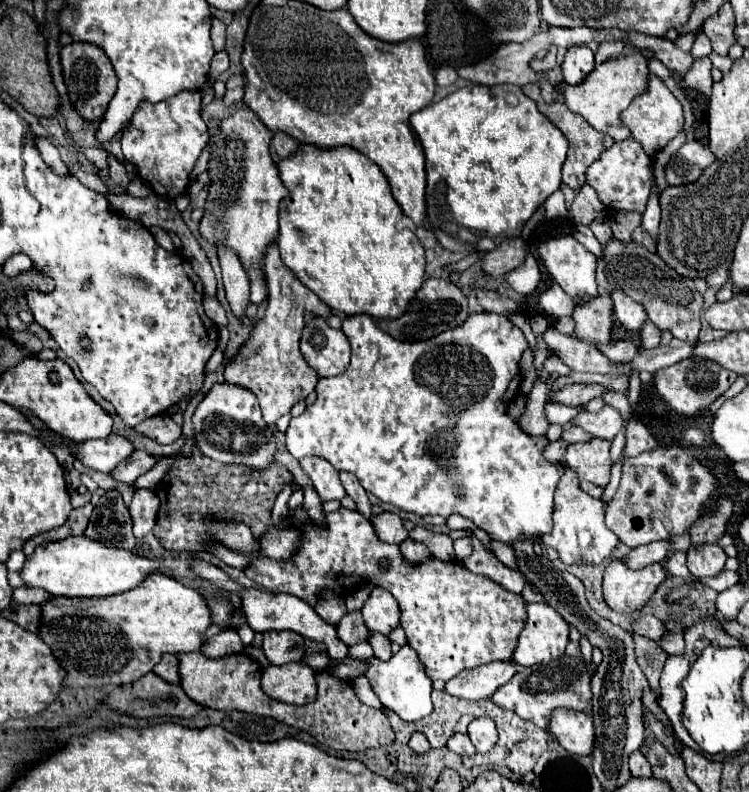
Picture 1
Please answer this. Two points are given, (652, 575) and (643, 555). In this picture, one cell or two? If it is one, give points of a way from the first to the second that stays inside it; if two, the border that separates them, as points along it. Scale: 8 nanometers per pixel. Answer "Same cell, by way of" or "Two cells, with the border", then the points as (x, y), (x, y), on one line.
Two cells, with the border (621, 559), (621, 561), (623, 561), (623, 563), (627, 567), (630, 567), (632, 570), (641, 570), (643, 567), (651, 566), (655, 563), (664, 563)

